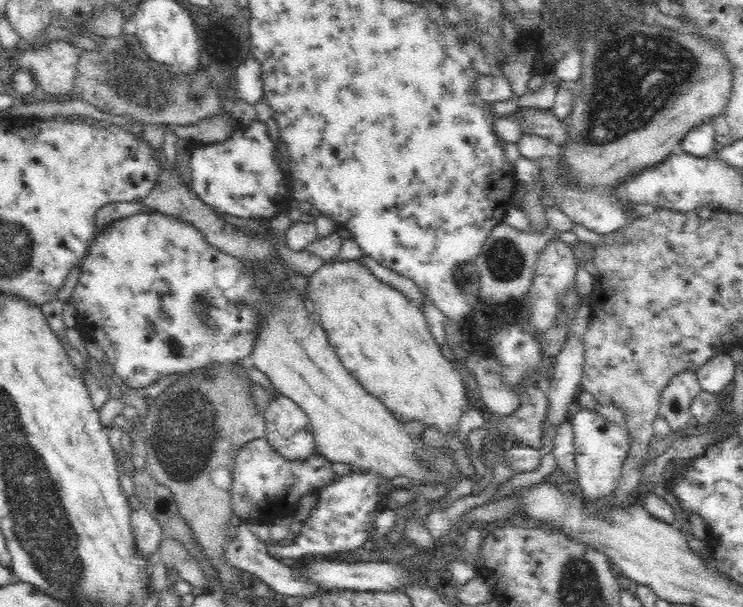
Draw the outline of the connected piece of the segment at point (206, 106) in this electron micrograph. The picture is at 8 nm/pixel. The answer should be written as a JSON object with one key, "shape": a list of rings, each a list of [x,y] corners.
{"shape":[[[122,33],[112,36],[104,36],[98,40],[96,48],[90,51],[79,50],[76,56],[74,84],[72,93],[74,98],[82,99],[103,113],[114,116],[128,116],[134,120],[140,120],[143,124],[196,124],[202,118],[208,118],[214,114],[220,114],[220,100],[216,92],[210,86],[206,86],[206,76],[198,72],[184,72],[177,74],[172,72],[167,64],[150,58],[150,55],[142,48],[140,39],[136,35]]]}

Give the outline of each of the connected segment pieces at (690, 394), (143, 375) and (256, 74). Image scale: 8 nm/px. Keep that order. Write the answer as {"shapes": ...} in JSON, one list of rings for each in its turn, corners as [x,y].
{"shapes":[[[[686,367],[678,370],[662,388],[658,398],[658,412],[673,431],[687,426],[690,411],[688,408],[694,396],[702,392],[703,388],[697,375],[698,368]]],[[[152,212],[138,213],[113,220],[102,230],[95,230],[84,258],[79,260],[79,267],[78,284],[74,288],[70,302],[78,310],[77,320],[81,324],[82,330],[106,352],[119,382],[124,382],[141,391],[168,374],[204,367],[209,361],[218,361],[222,364],[247,361],[253,346],[254,309],[257,308],[254,304],[253,294],[249,292],[249,278],[244,274],[244,267],[241,266],[240,261],[212,247],[202,237],[200,231],[186,221]]],[[[251,51],[238,64],[236,78],[239,97],[252,105],[264,97],[261,64]]]]}

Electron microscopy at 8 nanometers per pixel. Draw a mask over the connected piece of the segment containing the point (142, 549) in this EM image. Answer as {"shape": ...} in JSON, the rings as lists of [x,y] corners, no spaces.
{"shape":[[[146,509],[131,511],[130,532],[132,533],[132,554],[148,564],[154,554],[159,553],[162,531],[156,519]]]}

